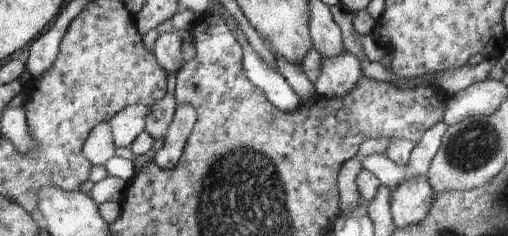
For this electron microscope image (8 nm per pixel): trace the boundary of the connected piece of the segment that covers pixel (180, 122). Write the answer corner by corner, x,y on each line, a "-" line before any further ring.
190,104
175,108
172,124
164,136
164,146
156,151
152,159
162,170
173,170
182,158
184,146
197,120
196,110

